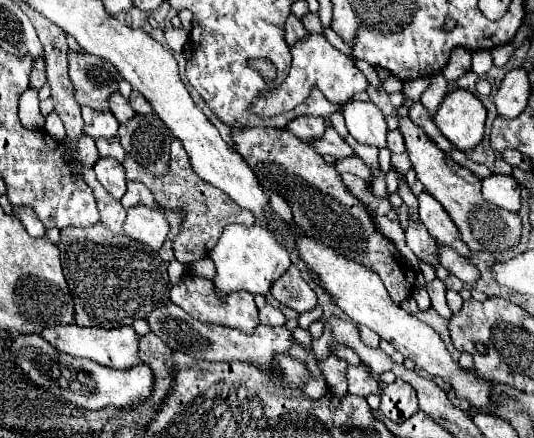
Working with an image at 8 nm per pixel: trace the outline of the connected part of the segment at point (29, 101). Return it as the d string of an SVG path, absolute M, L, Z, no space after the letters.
M31 88L27 92L23 92L23 96L19 100L19 120L29 130L43 130L45 116L39 110L37 92L33 92Z

